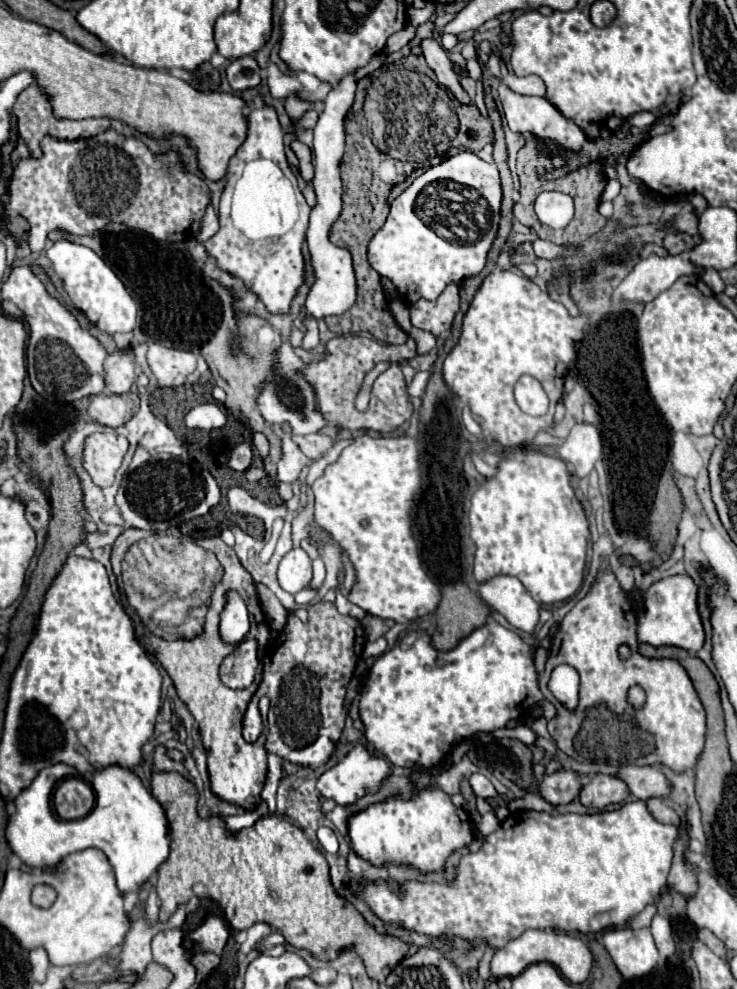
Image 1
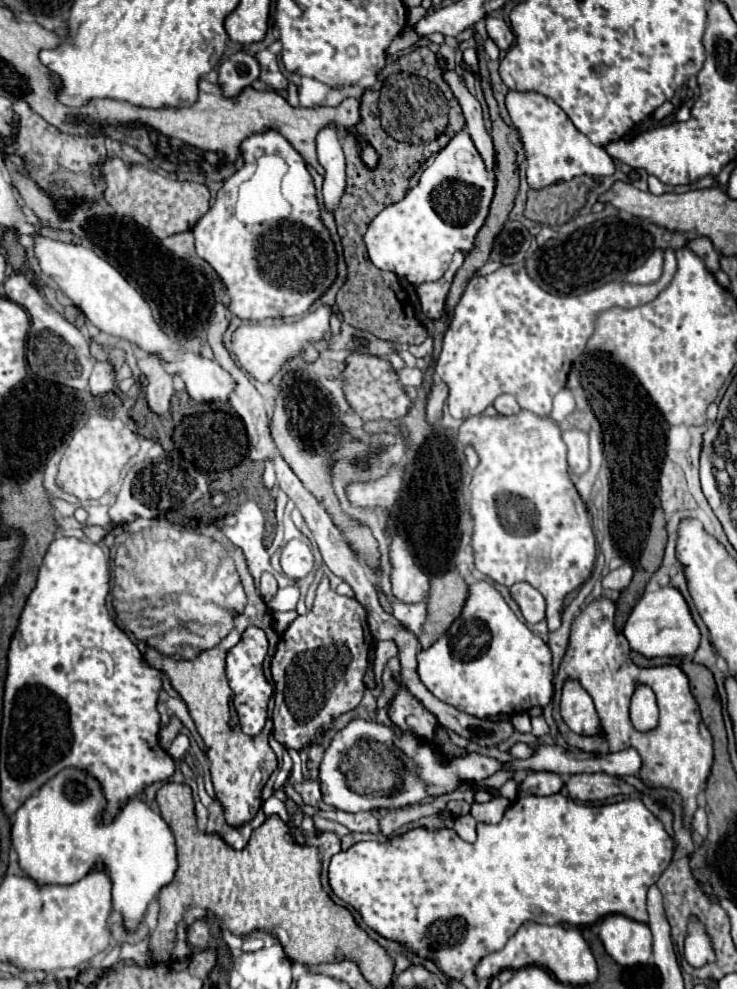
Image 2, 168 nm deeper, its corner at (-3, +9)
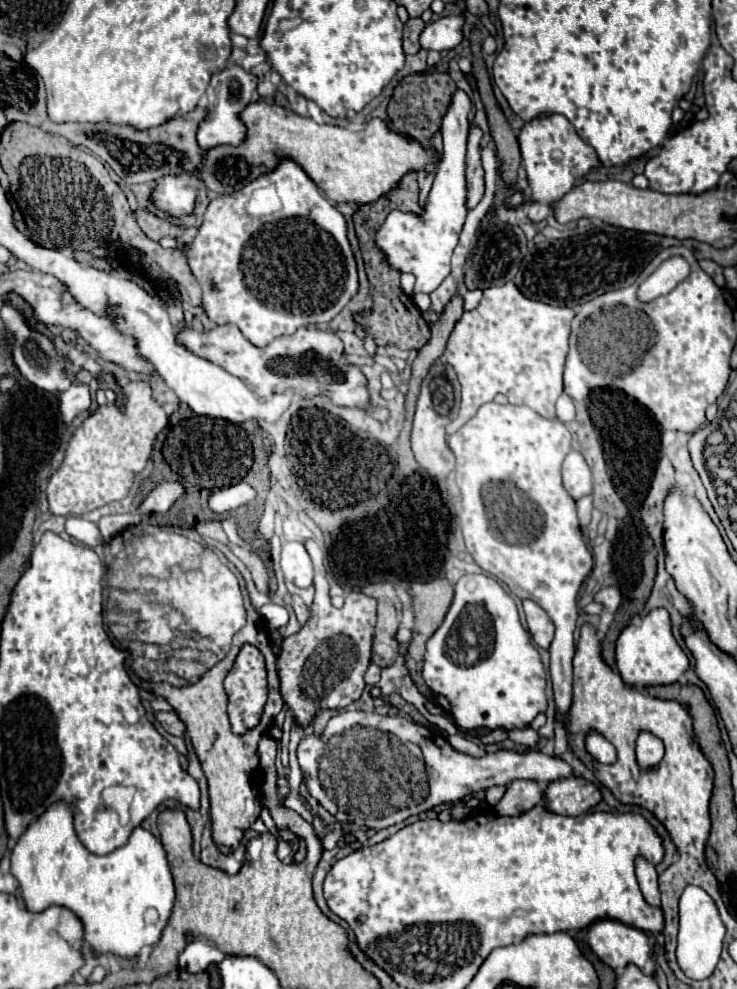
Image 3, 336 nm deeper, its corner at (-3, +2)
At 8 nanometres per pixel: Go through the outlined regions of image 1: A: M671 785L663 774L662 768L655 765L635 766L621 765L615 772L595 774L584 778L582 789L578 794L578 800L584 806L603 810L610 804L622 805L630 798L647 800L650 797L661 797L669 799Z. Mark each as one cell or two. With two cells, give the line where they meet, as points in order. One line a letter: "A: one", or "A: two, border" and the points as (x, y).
A: two, border (613, 773), (626, 784), (632, 797)

